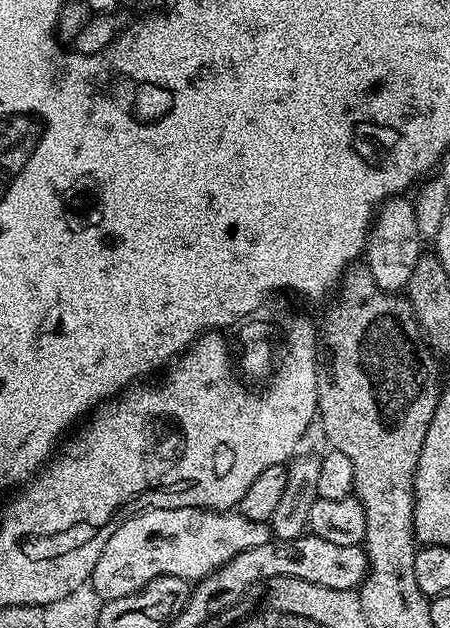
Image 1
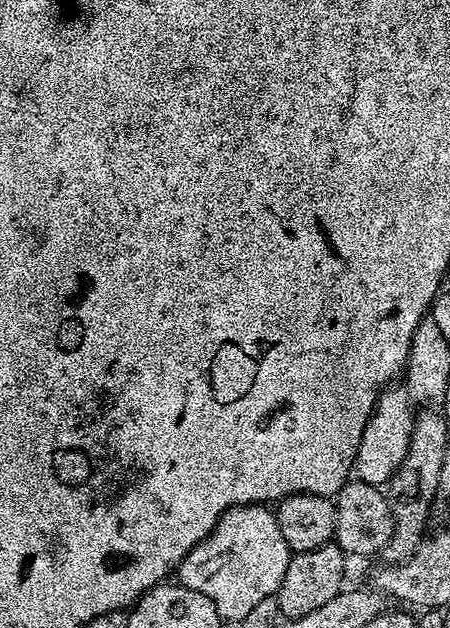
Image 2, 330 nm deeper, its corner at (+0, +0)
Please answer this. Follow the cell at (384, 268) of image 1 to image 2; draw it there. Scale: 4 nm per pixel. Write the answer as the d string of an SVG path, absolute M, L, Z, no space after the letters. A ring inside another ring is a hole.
M394 384L384 389L376 400L375 409L366 428L362 432L358 454L354 465L357 479L366 481L376 487L385 485L401 465L402 459L409 449L410 434L415 420L414 406L407 389L400 384Z

